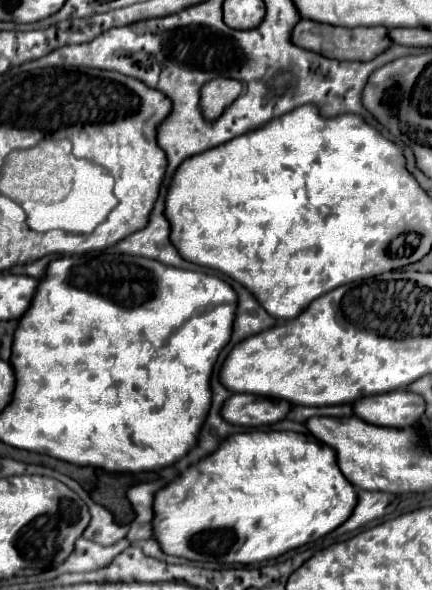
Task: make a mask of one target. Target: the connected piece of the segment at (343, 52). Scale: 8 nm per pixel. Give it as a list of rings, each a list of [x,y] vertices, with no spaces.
[[[301,20],[291,34],[293,44],[313,50],[321,56],[327,58],[335,58],[335,60],[359,60],[359,62],[367,62],[375,56],[379,56],[381,52],[385,52],[393,40],[389,38],[389,30],[383,26],[373,26],[373,28],[341,28],[341,26],[331,26],[331,24],[319,24],[313,20]]]

